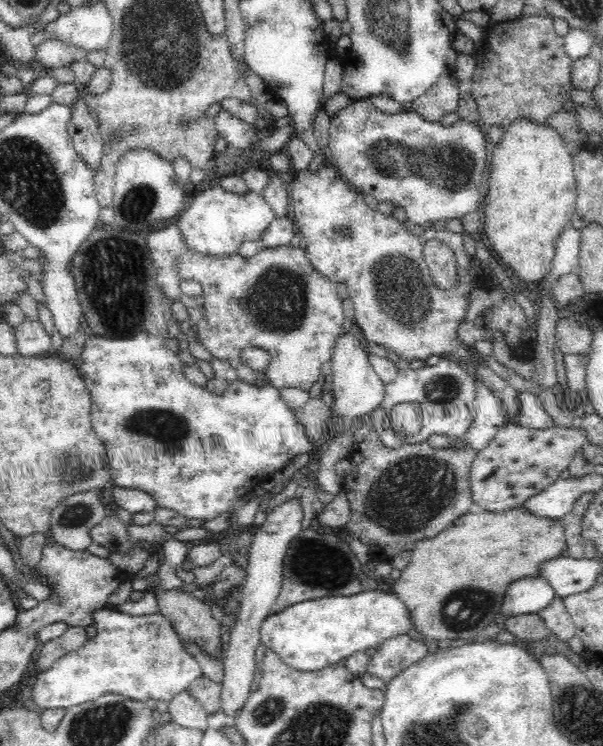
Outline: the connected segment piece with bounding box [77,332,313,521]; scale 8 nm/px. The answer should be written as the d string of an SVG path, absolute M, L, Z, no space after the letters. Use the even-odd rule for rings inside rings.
M138 332L134 336L126 336L126 338L123 336L90 336L84 350L82 350L77 369L82 375L84 383L86 383L86 388L90 391L92 428L97 437L105 443L105 459L109 465L111 478L114 480L115 486L142 490L153 496L160 508L170 508L170 510L178 512L180 516L185 516L187 519L196 518L196 520L207 521L220 516L222 512L229 512L240 498L246 497L249 492L252 492L273 472L286 467L294 457L304 454L304 452L311 454L313 442L306 438L304 427L294 416L294 410L286 406L278 388L274 388L267 383L248 384L237 378L234 382L228 384L224 393L215 394L206 389L206 386L195 385L188 381L181 371L182 365L183 362L180 360L178 353L168 349L164 345L163 339L149 332Z

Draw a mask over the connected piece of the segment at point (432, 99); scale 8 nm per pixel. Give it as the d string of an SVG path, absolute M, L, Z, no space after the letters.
M454 72L442 75L428 88L426 94L418 96L413 100L412 109L424 120L438 122L451 112L458 110L458 100L460 100L460 88L458 79Z

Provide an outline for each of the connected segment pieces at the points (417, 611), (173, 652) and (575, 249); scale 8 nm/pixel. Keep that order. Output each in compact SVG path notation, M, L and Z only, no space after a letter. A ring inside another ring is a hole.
M524 507L502 512L473 509L436 536L413 543L411 561L401 570L401 577L395 580L393 593L406 605L414 629L426 640L472 642L480 630L491 622L500 621L500 608L510 584L538 575L540 564L560 558L566 548L561 519L534 516Z
M104 607L92 611L91 618L97 628L97 635L86 640L86 644L82 644L82 648L55 661L50 669L37 674L32 697L39 710L46 710L46 708L67 709L97 700L111 693L141 702L154 699L169 703L170 700L187 690L190 684L203 676L200 662L196 661L196 658L192 657L190 653L186 653L181 643L182 638L173 629L170 621L162 616L162 613L136 616Z
M568 225L555 243L555 256L552 259L552 270L546 279L553 284L561 276L577 269L581 246L581 230Z

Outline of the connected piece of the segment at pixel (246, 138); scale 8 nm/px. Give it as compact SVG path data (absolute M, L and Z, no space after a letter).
M223 108L214 119L218 136L224 138L228 145L248 152L257 144L259 134L255 125L246 123Z

